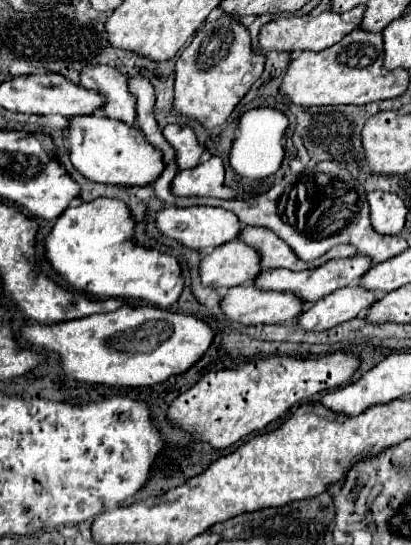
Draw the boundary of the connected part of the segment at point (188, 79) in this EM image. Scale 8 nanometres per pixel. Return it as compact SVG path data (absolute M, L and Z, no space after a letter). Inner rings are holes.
M221 16L215 22L207 22L197 32L191 44L183 50L175 64L175 102L173 108L191 120L197 120L205 128L221 126L239 100L249 92L255 80L261 76L265 56L251 50L251 38L245 26L233 16ZM227 66L227 76L221 76Z

